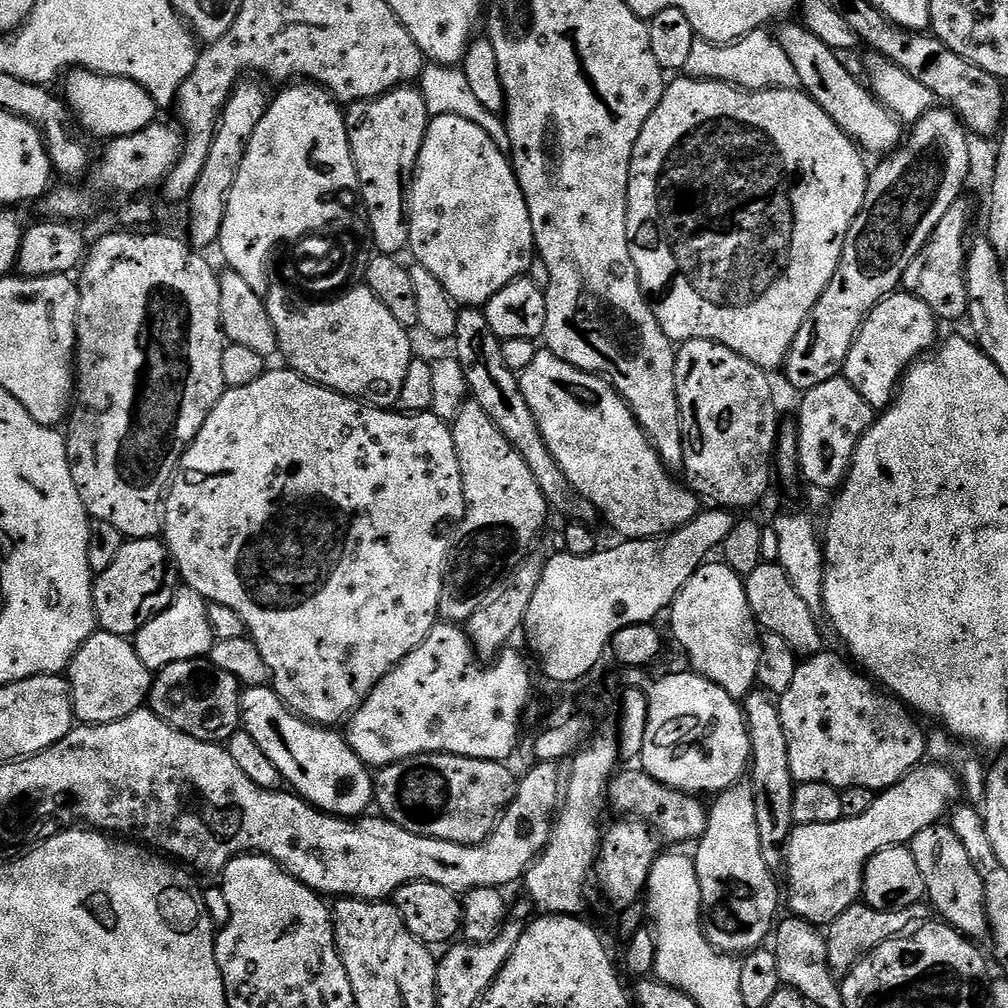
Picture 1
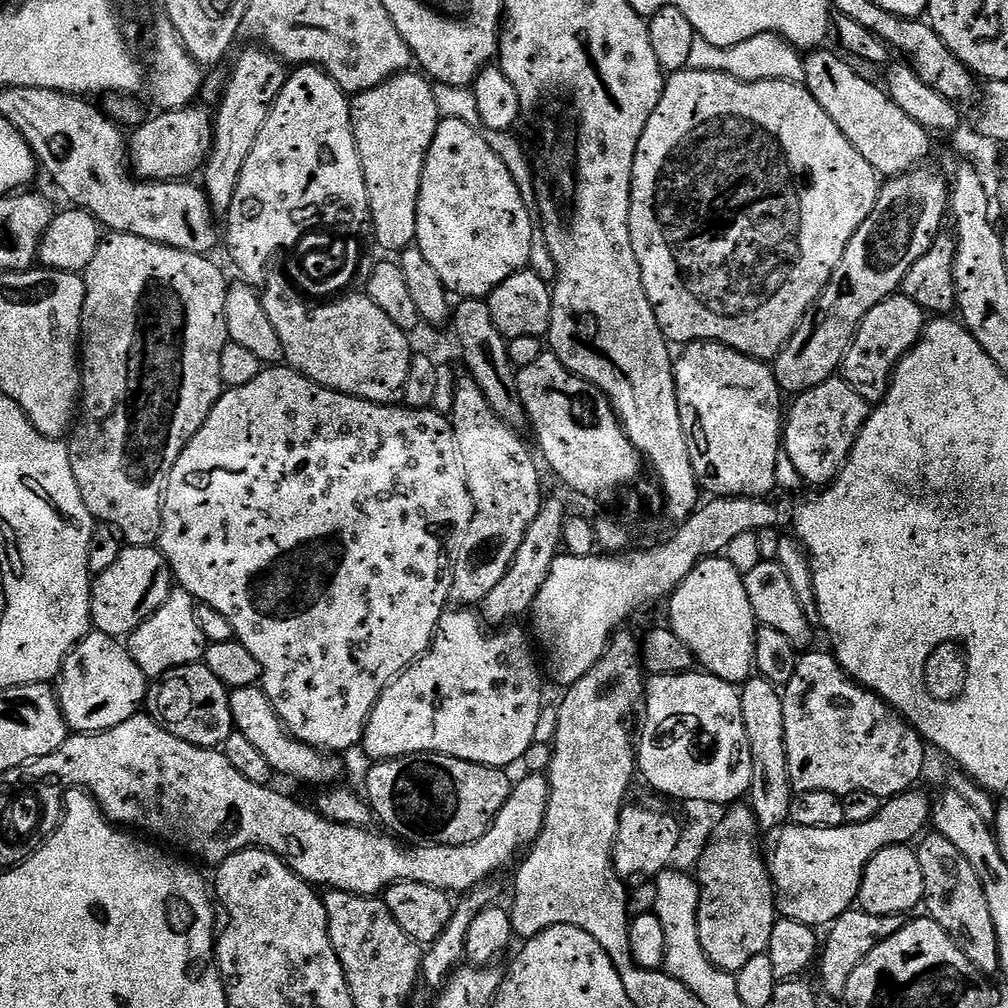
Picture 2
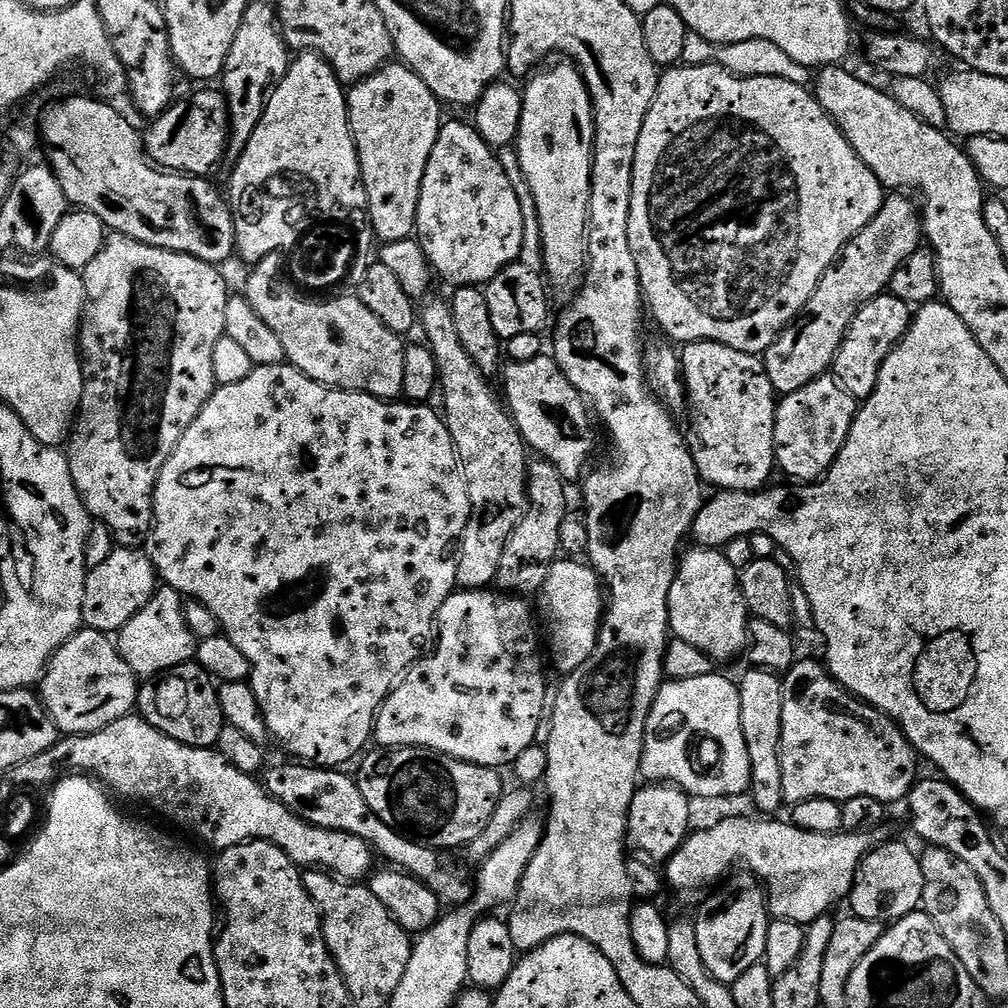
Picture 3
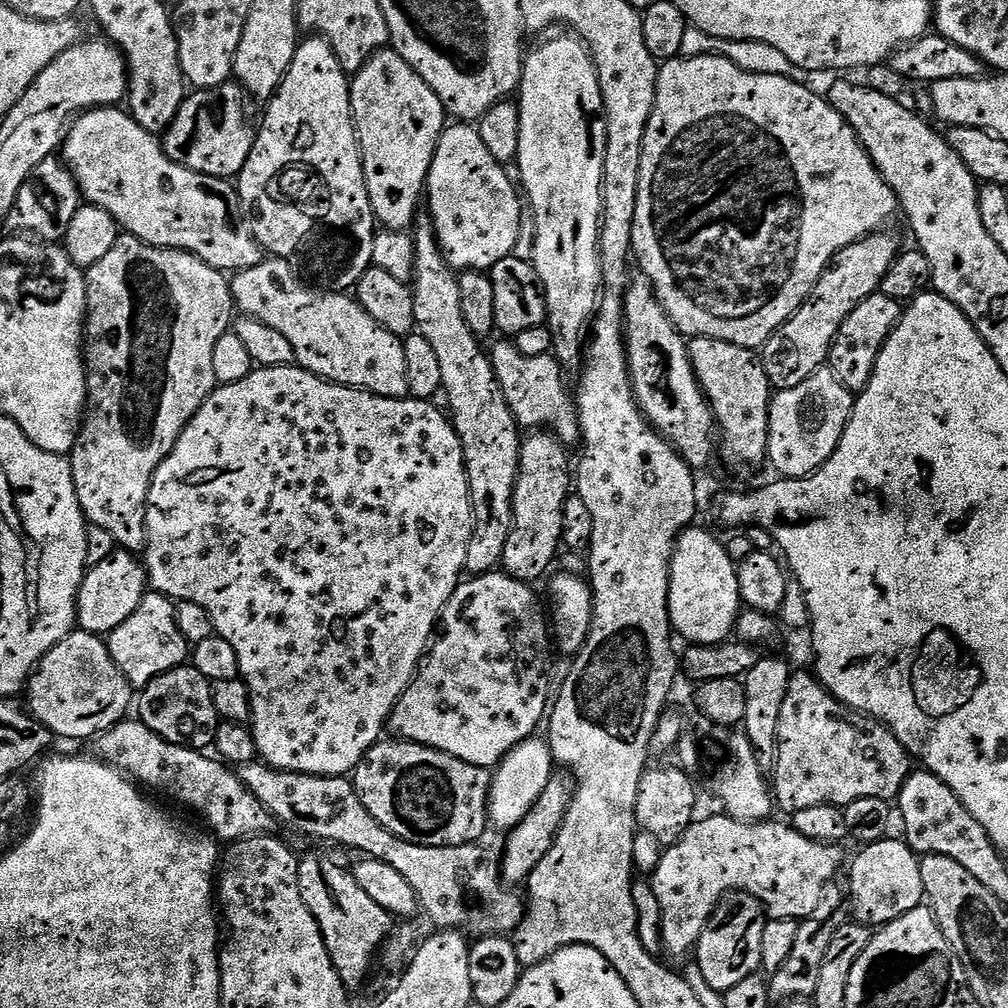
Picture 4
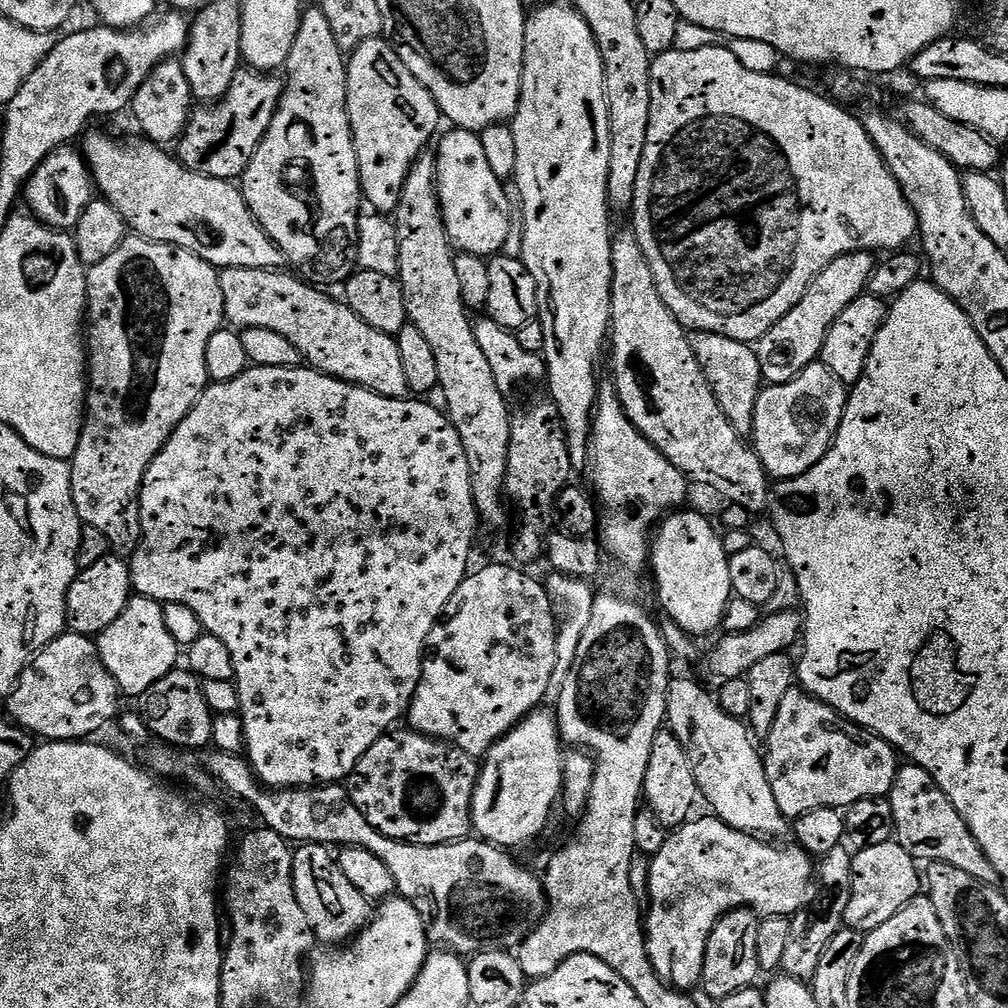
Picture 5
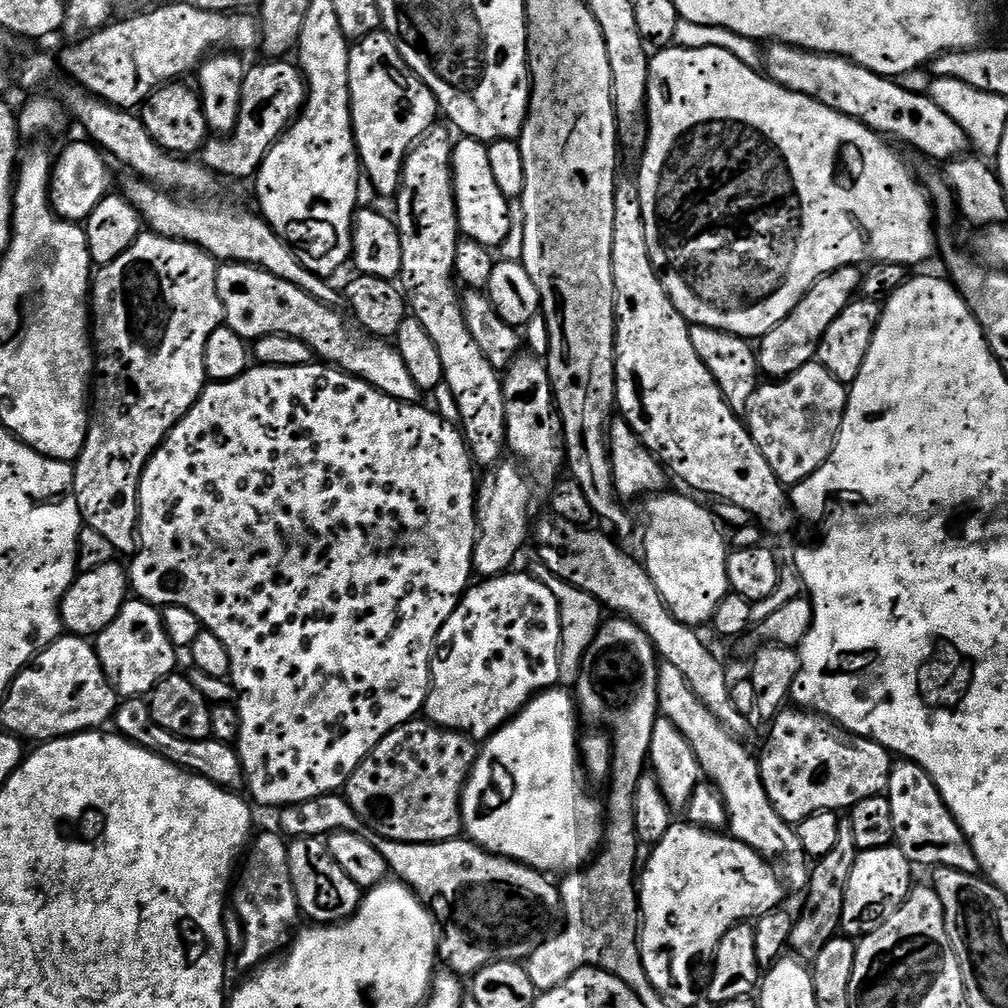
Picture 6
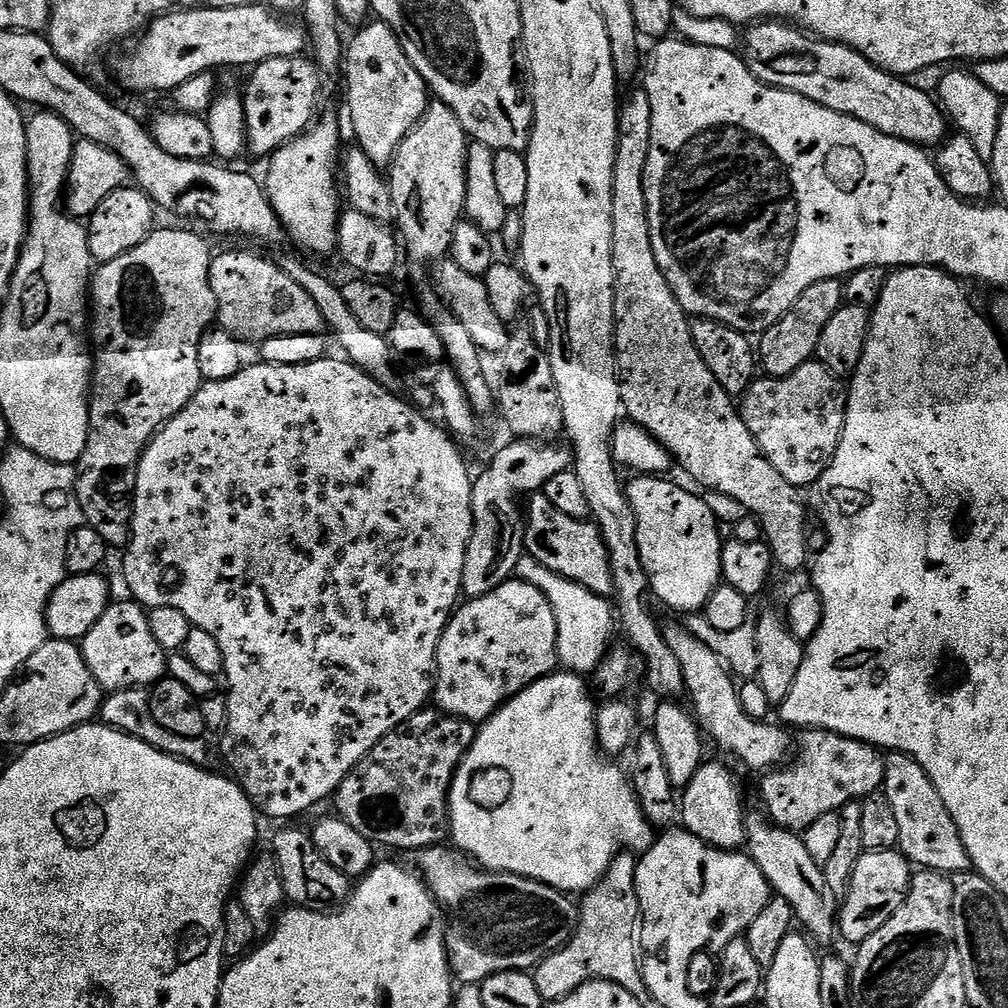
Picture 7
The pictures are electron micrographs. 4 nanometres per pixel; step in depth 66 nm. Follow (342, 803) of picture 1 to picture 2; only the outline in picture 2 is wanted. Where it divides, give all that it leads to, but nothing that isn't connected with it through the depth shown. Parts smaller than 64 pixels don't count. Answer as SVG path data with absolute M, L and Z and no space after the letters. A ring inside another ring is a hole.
M263 687L233 688L228 693L230 698L230 714L235 731L246 734L253 746L258 746L260 753L270 762L273 773L284 776L293 776L304 784L320 784L319 786L332 786L337 783L340 776L340 764L335 755L312 748L301 740L295 740L284 723L278 718L270 698Z

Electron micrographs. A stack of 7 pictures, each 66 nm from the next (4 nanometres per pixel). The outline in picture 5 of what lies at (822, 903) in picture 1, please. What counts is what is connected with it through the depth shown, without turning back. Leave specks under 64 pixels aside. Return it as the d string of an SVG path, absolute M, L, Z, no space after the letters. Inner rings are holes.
M693 818L675 829L669 835L666 846L651 857L646 939L650 962L665 984L671 984L677 990L692 990L695 984L697 987L701 983L708 939L717 922L728 912L736 908L750 908L764 918L792 918L809 903L810 889L814 884L813 857L799 846L779 848L776 844L779 843L734 830L726 822L715 818Z

